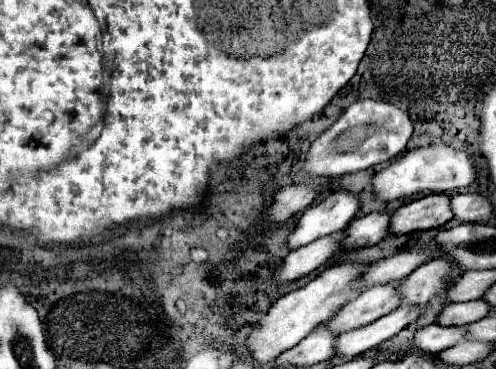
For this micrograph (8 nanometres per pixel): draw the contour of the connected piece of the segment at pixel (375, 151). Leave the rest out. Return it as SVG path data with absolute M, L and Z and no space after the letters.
M357 101L345 109L345 113L311 145L305 161L305 171L317 177L341 177L345 173L355 173L361 169L375 167L397 157L405 151L411 139L413 123L407 113L389 103L379 101Z

